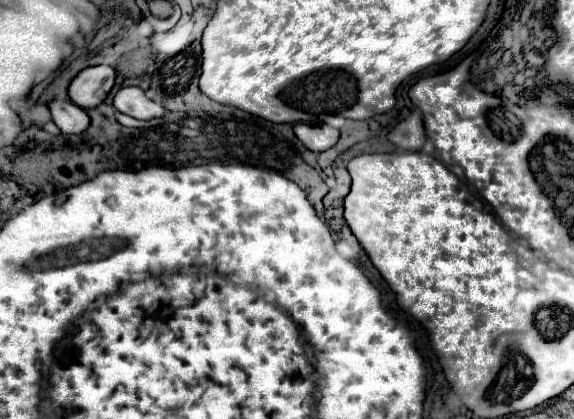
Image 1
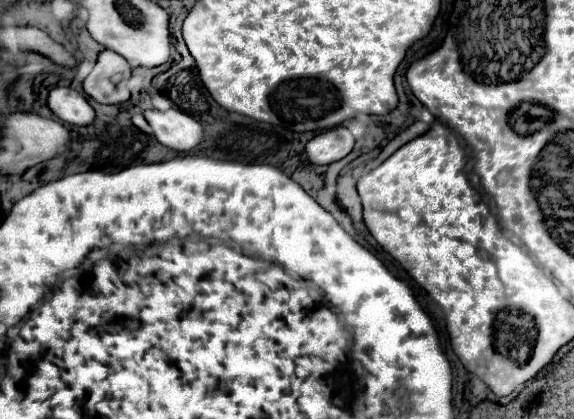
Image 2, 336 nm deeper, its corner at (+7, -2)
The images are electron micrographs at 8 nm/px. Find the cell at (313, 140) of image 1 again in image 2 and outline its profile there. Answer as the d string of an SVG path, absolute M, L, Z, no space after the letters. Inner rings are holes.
M334 127L318 133L306 145L308 161L314 165L330 165L346 157L354 147L354 137L346 127Z

